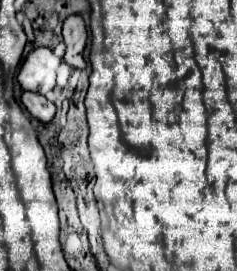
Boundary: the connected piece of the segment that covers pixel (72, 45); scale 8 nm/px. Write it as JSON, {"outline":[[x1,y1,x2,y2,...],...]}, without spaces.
{"outline":[[70,16,64,22,64,44,66,44,66,54,64,54,64,62,70,68,78,68,82,70,86,66,84,62,84,48,86,48,86,26,84,20,80,16]]}

